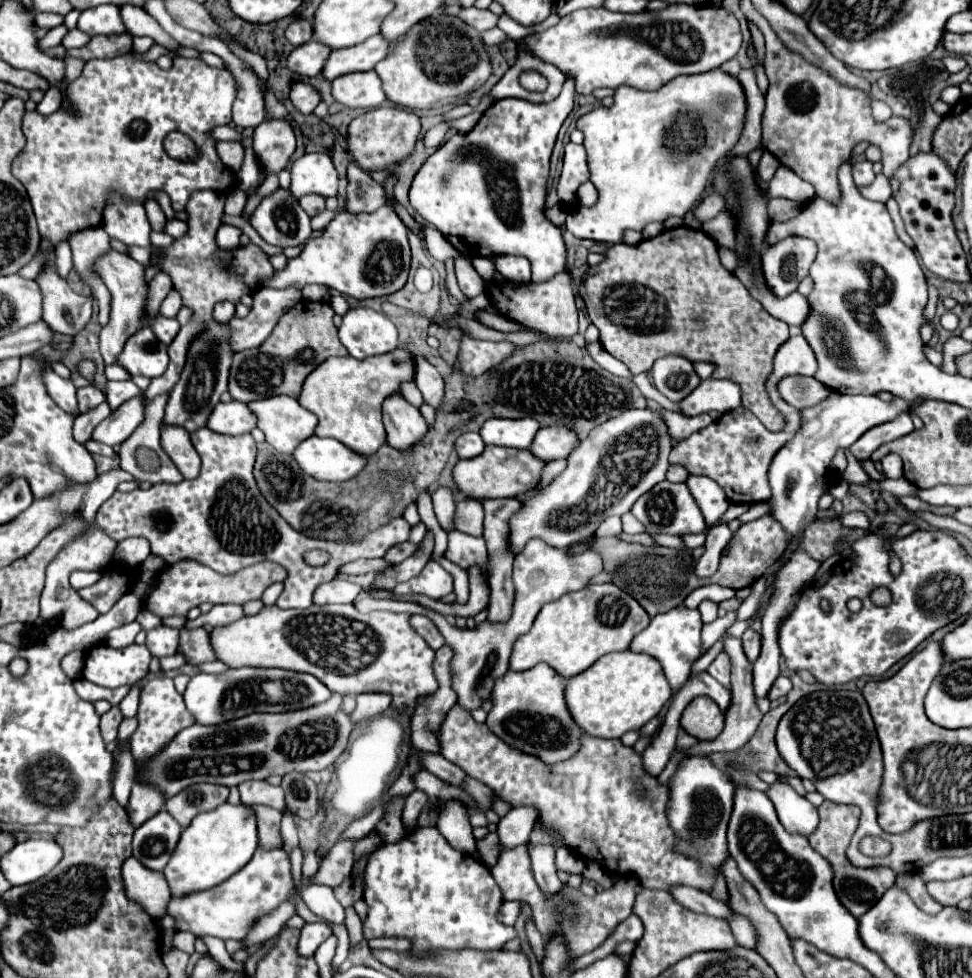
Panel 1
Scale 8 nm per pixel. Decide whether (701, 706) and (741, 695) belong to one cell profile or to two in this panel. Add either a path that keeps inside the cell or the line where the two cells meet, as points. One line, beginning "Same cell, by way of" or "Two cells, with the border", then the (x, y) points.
Two cells, with the border (708, 740), (716, 739), (716, 737), (718, 737), (718, 735), (722, 732), (722, 729), (724, 728), (725, 719), (724, 712)

